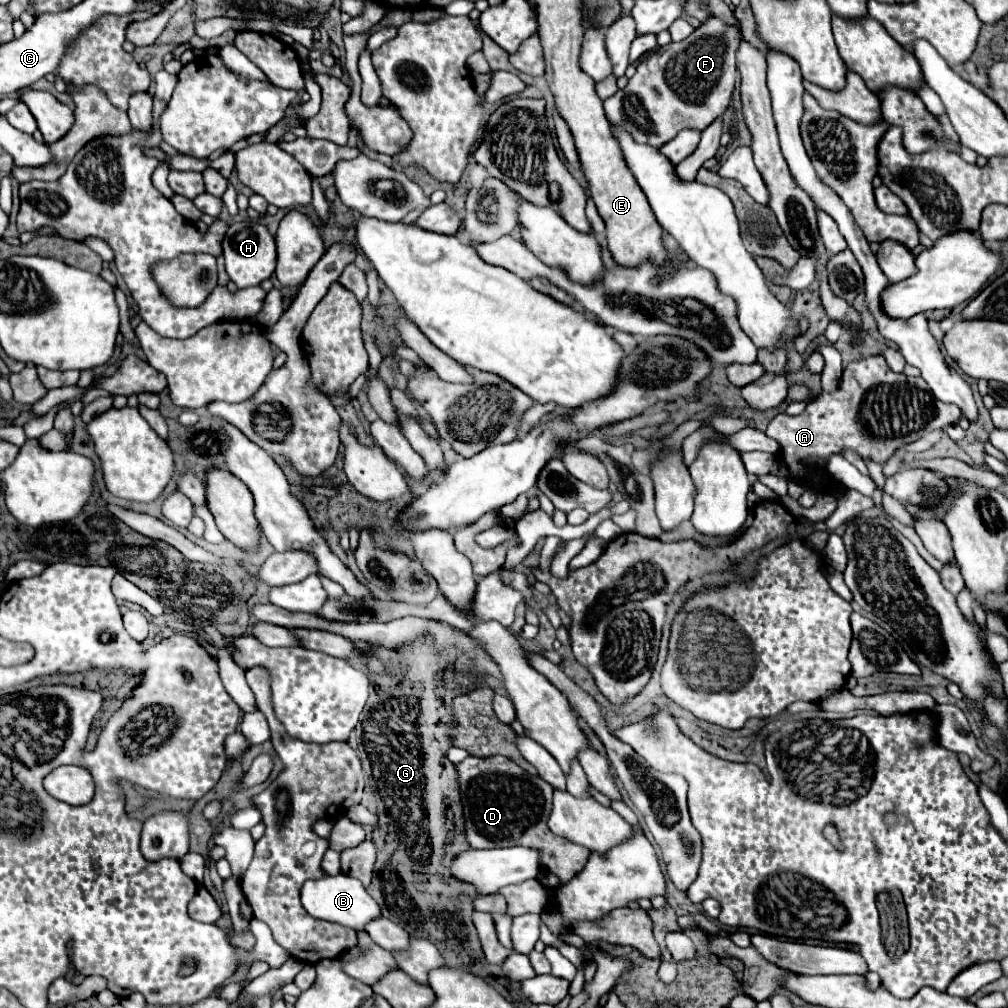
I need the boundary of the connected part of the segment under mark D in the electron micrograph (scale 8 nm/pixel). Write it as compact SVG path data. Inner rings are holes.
M468 756L456 764L456 772L466 820L464 834L472 848L502 848L522 844L540 850L540 866L544 872L558 876L558 886L570 882L584 868L590 850L552 834L546 826L554 792L548 782L538 776L530 776L504 756Z

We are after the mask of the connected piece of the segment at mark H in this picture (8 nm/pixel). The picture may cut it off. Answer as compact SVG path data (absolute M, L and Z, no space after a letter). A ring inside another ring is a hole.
M250 220L234 222L228 228L222 246L224 246L226 272L230 276L230 281L227 285L230 292L236 292L237 286L238 288L258 286L262 280L272 276L272 272L276 268L276 244L274 244L274 238L272 238L272 234L268 232L266 226L262 226L258 222L250 222Z

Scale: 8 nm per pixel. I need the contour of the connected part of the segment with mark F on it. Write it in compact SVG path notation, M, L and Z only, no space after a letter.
M708 18L686 40L672 42L648 54L648 58L638 64L628 86L604 102L608 122L628 130L636 142L656 148L670 142L680 130L690 128L702 132L710 122L718 120L730 104L736 86L738 40L740 34L734 26L718 18Z

